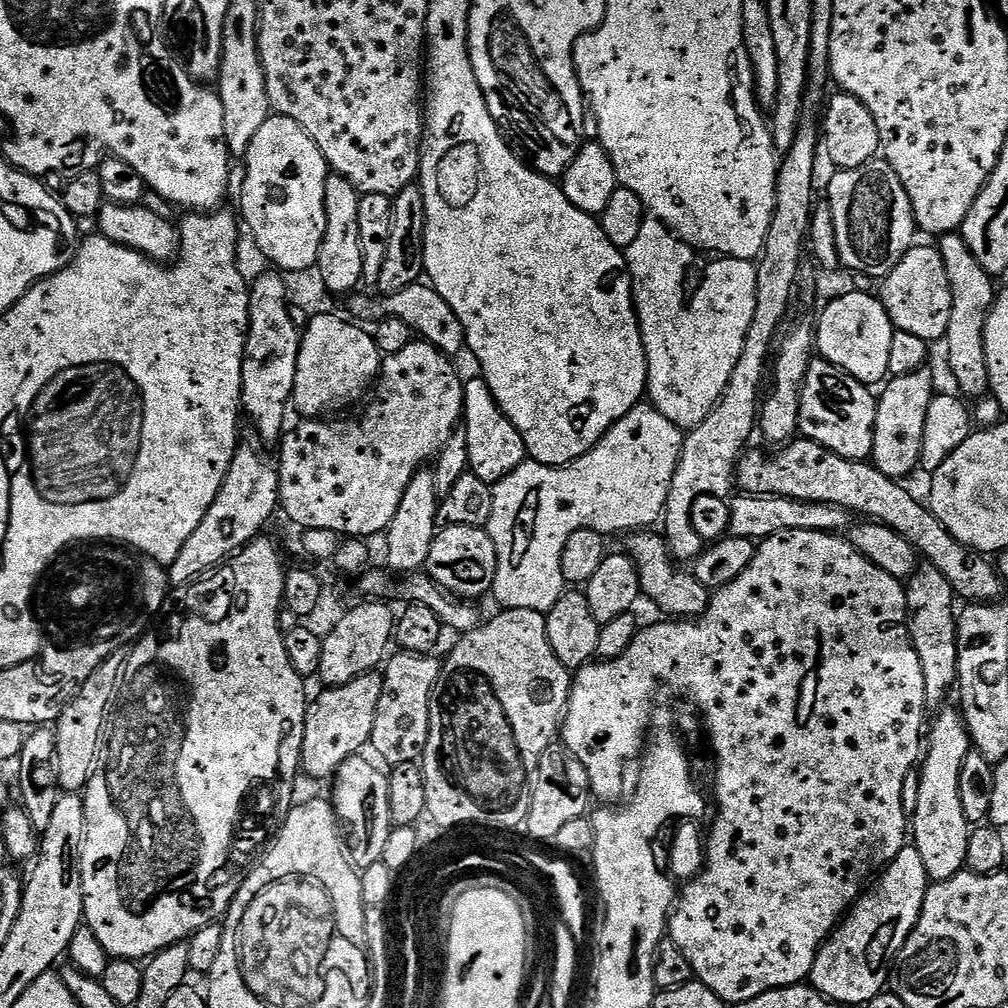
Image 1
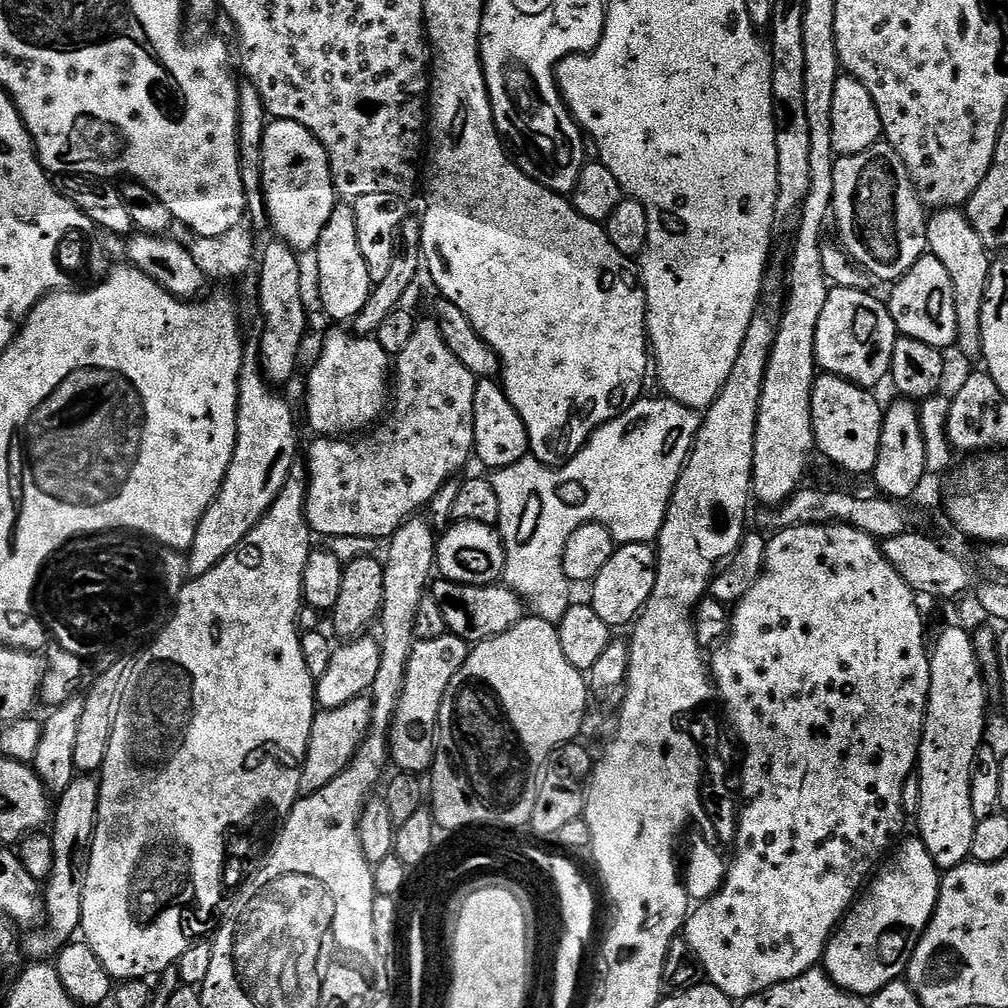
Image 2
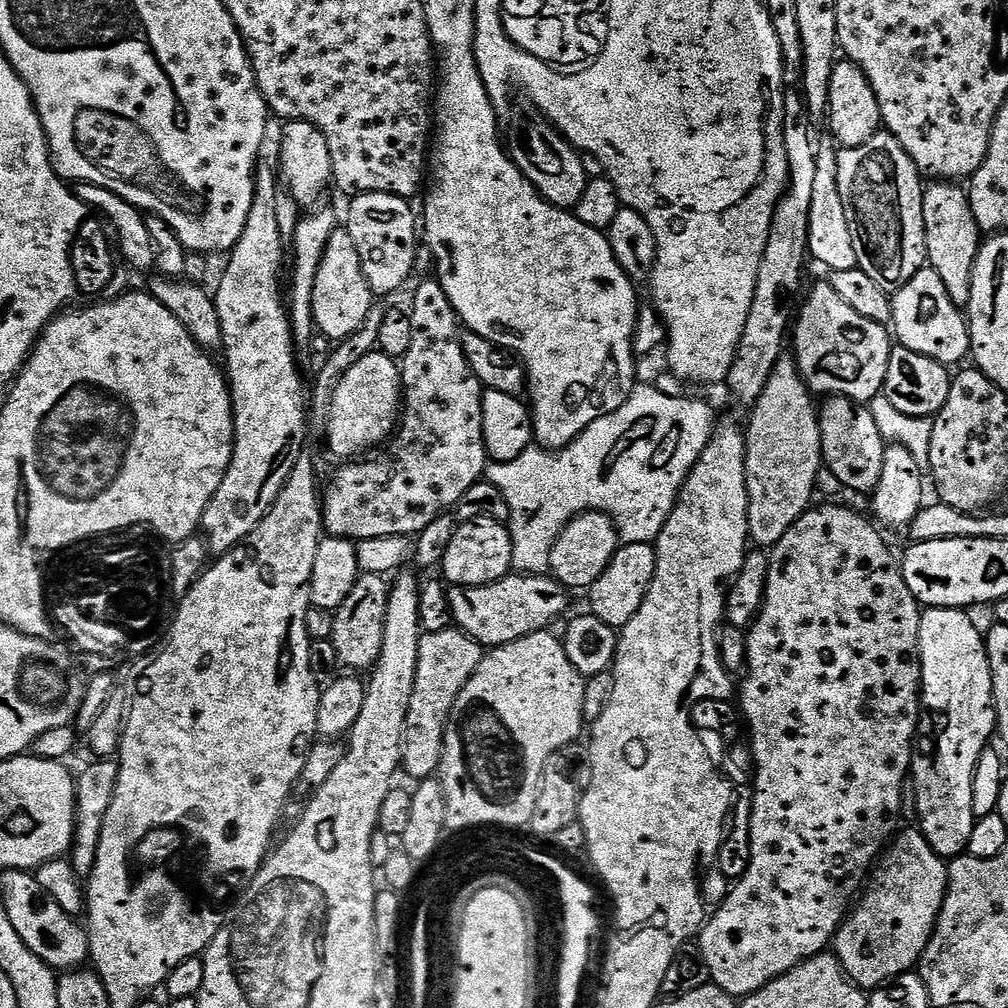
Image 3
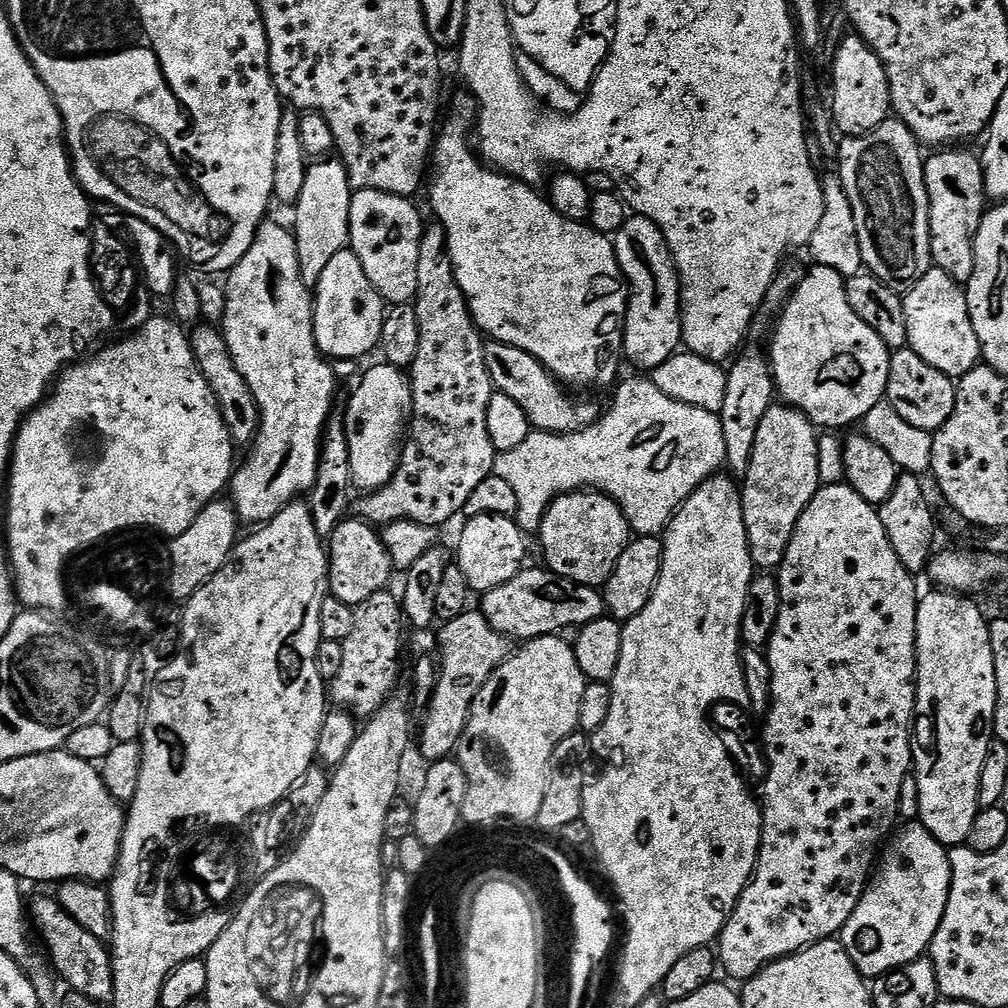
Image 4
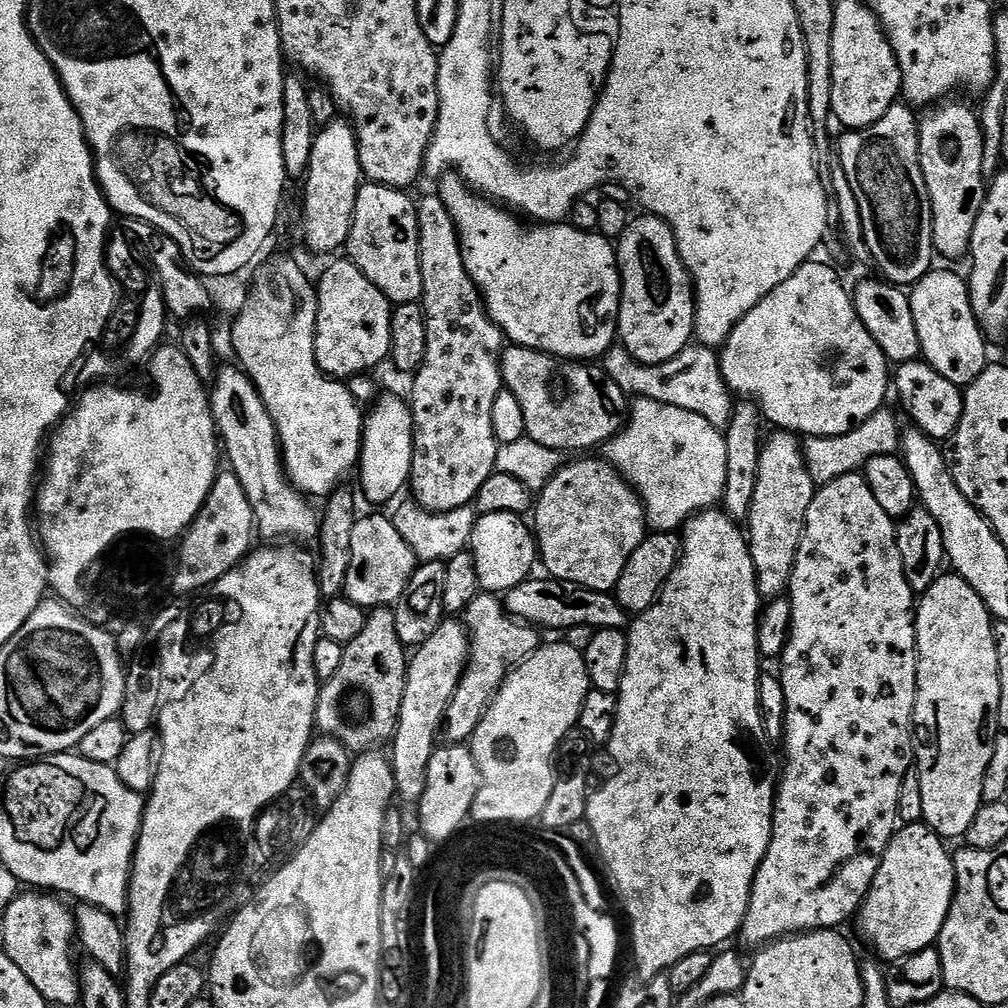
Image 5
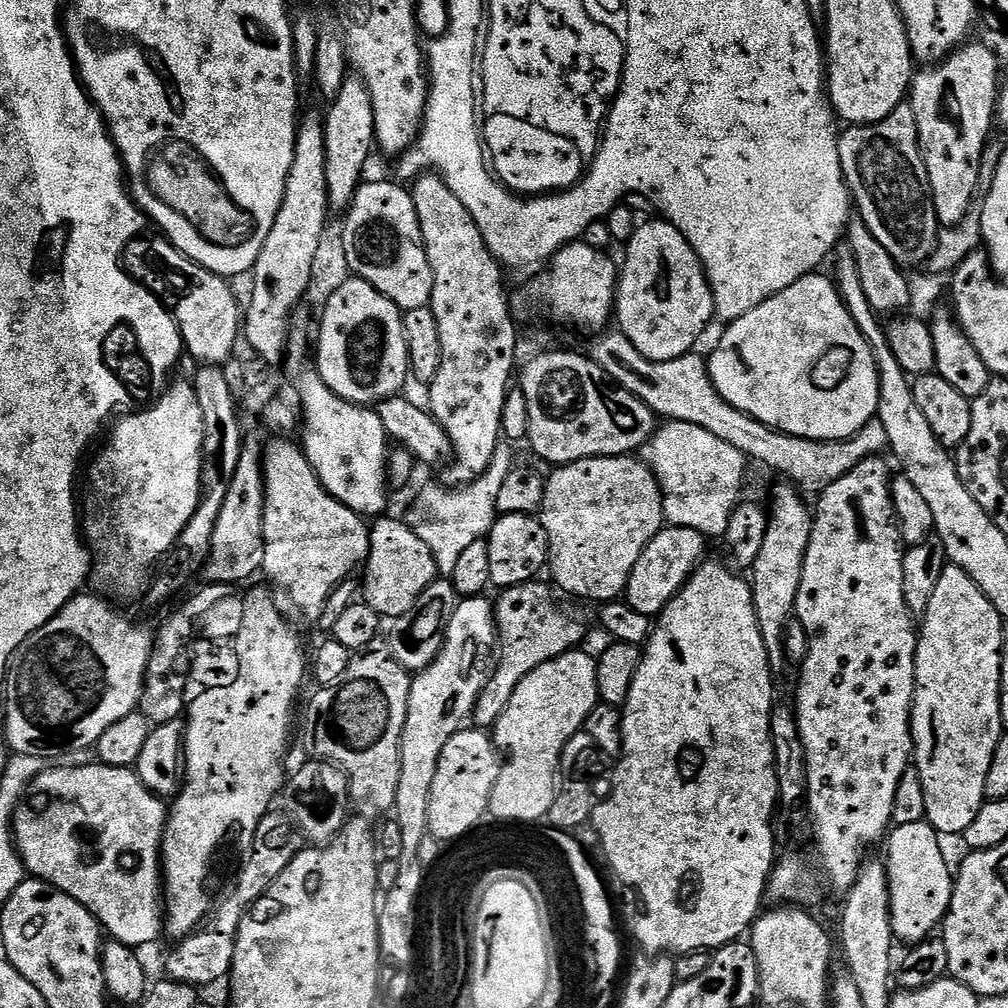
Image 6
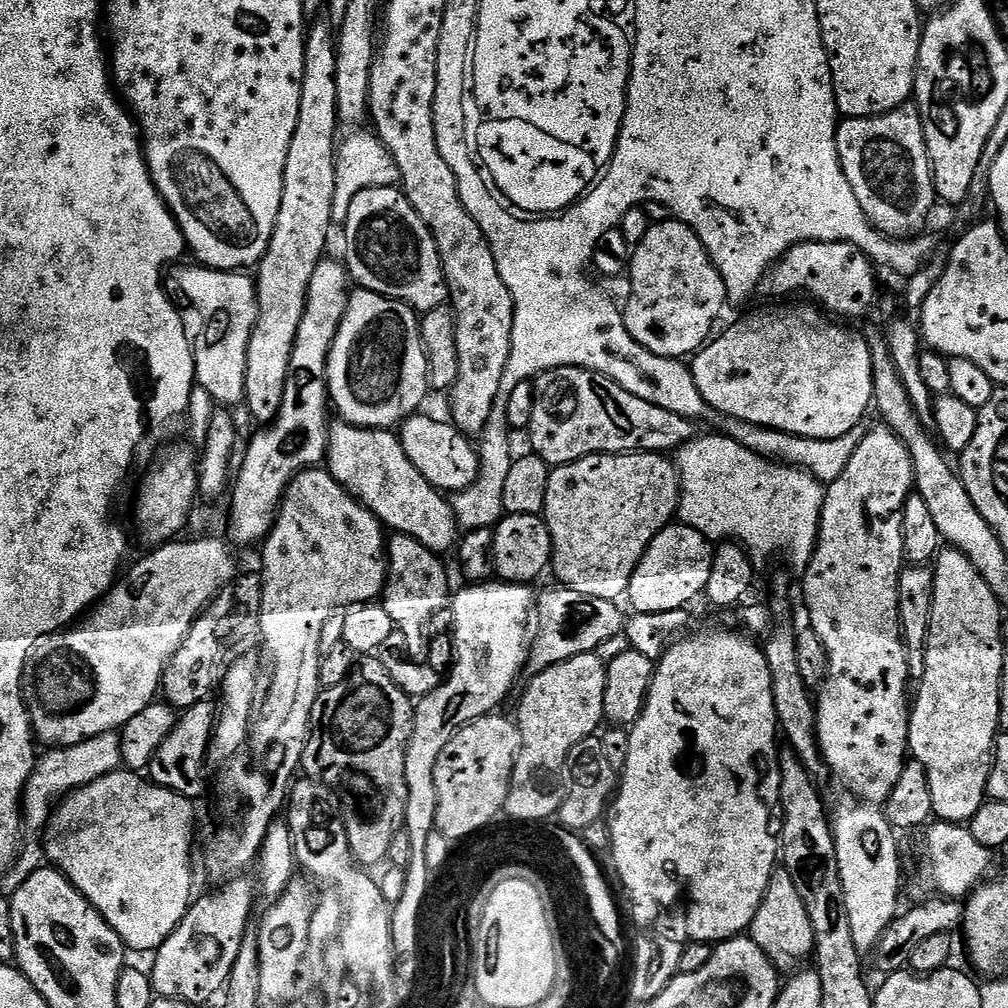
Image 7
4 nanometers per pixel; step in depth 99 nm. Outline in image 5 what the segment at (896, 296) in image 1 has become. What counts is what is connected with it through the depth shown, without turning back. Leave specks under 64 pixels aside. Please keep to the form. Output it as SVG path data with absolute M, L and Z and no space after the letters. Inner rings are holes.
M930 270L916 284L911 285L910 295L914 310L914 326L918 326L918 342L924 363L929 364L942 378L950 382L967 386L982 374L982 370L990 363L988 348L984 345L985 333L976 320L972 309L972 296L968 293L968 280L960 277L956 272L936 272Z

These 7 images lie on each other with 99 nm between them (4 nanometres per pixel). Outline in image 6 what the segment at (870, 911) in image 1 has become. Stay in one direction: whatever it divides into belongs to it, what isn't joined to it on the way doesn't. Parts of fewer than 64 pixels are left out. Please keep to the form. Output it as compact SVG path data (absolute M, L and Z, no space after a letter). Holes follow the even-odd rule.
M927 819L910 822L910 826L895 825L886 837L888 844L888 889L890 890L890 914L892 915L892 934L897 941L905 940L905 945L911 946L929 939L932 932L941 927L948 914L948 907L952 901L952 885L954 883L953 869L948 869L948 860L940 849L942 837Z

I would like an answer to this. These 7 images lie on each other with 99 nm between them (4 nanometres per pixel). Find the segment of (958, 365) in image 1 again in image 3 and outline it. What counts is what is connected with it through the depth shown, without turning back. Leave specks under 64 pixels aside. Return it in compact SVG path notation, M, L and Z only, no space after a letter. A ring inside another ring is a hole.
M932 182L925 187L922 210L926 230L928 264L942 278L946 292L956 307L967 309L972 289L974 262L980 253L982 233L974 218L974 210L968 201L969 193L956 182Z

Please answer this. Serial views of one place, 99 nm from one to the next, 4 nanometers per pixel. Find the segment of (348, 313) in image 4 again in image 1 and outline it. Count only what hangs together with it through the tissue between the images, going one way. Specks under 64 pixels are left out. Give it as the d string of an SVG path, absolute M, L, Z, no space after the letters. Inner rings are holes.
M329 175L326 182L326 234L322 238L322 250L316 259L329 292L352 294L361 287L364 279L362 270L362 242L358 234L358 202L361 193L356 191L346 178Z

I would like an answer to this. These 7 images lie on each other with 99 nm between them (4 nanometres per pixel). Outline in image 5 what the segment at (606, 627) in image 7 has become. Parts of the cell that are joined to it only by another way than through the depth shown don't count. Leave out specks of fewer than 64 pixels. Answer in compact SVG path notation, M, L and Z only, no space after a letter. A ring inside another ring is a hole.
M496 594L476 596L462 613L462 623L468 629L468 667L464 669L464 677L454 690L454 698L450 698L442 725L443 735L448 735L447 739L454 744L471 741L482 714L488 709L488 703L499 690L500 684L512 669L537 652L542 643L541 633L533 625L506 612L503 599Z

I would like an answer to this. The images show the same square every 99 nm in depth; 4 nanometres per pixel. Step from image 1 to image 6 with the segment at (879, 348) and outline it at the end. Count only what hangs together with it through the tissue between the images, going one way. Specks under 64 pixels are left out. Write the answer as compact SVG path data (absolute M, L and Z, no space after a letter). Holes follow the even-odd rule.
M822 272L804 275L797 282L794 282L793 286L786 286L786 290L766 298L766 302L754 306L754 310L742 314L742 318L731 321L725 328L728 329L721 334L720 341L717 342L712 356L707 357L708 373L718 390L718 394L722 394L722 398L726 398L726 402L730 402L730 406L734 406L734 410L742 410L742 414L746 414L779 432L785 432L798 438L810 438L811 440L845 440L858 434L858 430L862 430L862 426L866 426L866 422L877 419L880 384L875 354L872 352L870 342L855 324L850 310L847 309L843 298L840 296L839 288L829 275L826 277L822 275Z

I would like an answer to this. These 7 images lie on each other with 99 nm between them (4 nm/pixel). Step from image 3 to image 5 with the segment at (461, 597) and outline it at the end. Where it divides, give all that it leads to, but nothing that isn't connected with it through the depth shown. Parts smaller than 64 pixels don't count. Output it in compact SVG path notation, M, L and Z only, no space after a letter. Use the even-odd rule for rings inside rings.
M529 578L503 593L504 610L516 619L531 624L537 629L559 628L565 630L574 626L588 624L595 630L615 628L624 630L629 627L630 616L617 602L612 592L599 592L589 588L580 588L577 584L565 584L551 578L536 580Z

